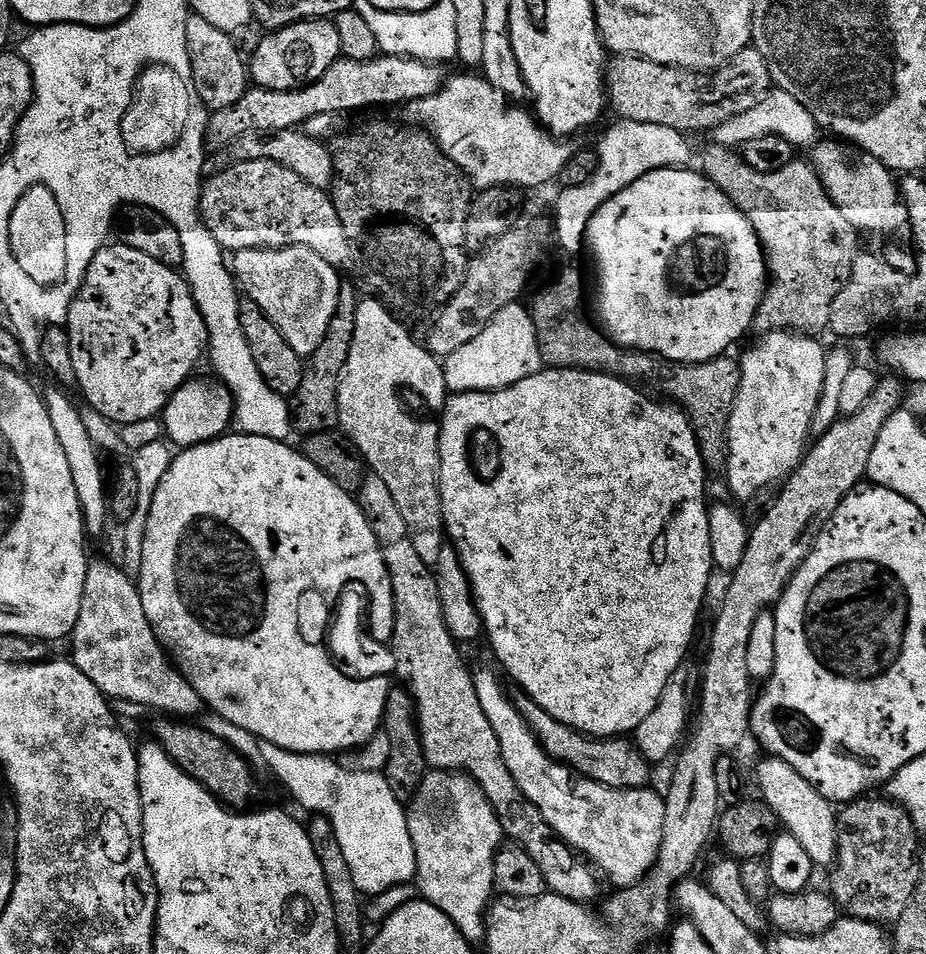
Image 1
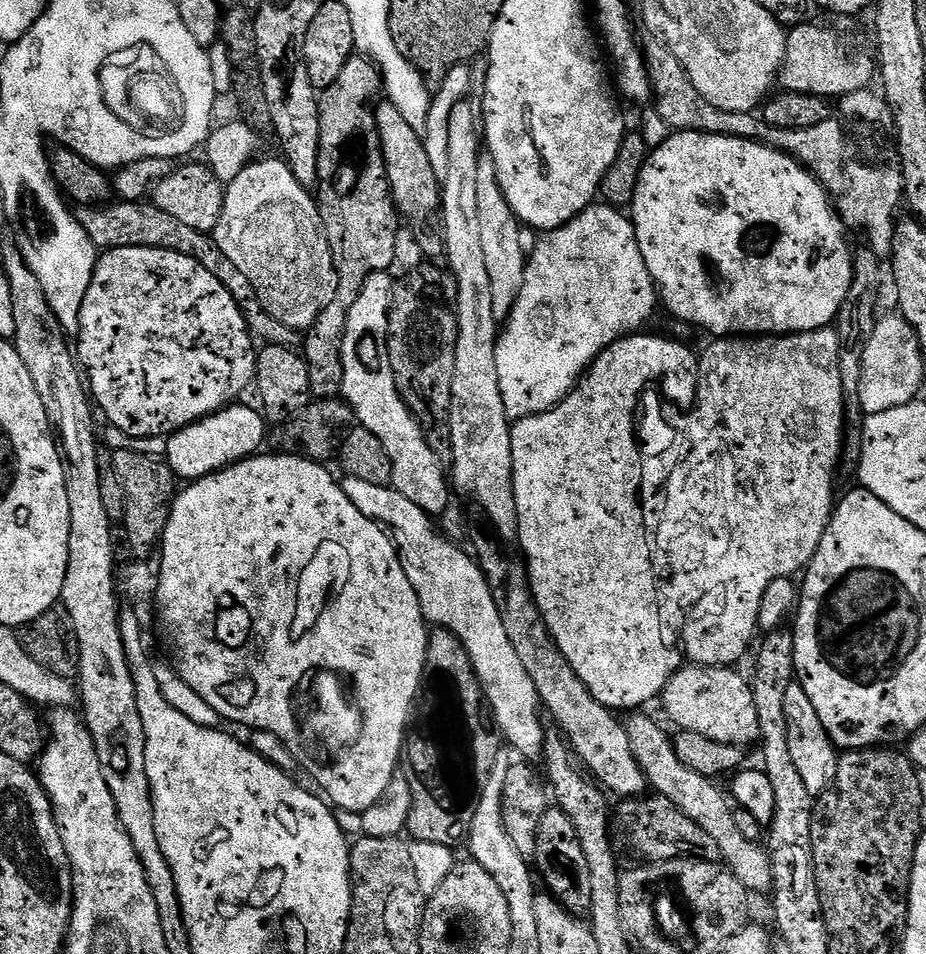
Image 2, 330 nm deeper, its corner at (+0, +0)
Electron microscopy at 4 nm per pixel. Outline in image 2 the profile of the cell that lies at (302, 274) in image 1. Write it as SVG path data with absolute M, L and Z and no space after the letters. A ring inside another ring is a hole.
M260 158L250 162L234 182L227 184L214 239L222 254L250 278L256 297L271 316L278 318L278 322L297 330L307 330L315 324L318 314L330 306L336 293L336 267L330 254L330 242L326 242L320 207L313 193L300 185L283 159Z

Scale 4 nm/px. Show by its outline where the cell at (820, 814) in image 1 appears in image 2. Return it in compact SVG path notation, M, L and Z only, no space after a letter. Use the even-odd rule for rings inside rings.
M684 666L675 672L668 680L662 693L664 712L677 725L681 732L702 734L706 738L714 738L714 742L730 742L748 746L748 743L759 741L760 732L758 724L757 707L754 704L752 685L747 679L736 673L735 667L730 668L702 668L699 666Z

